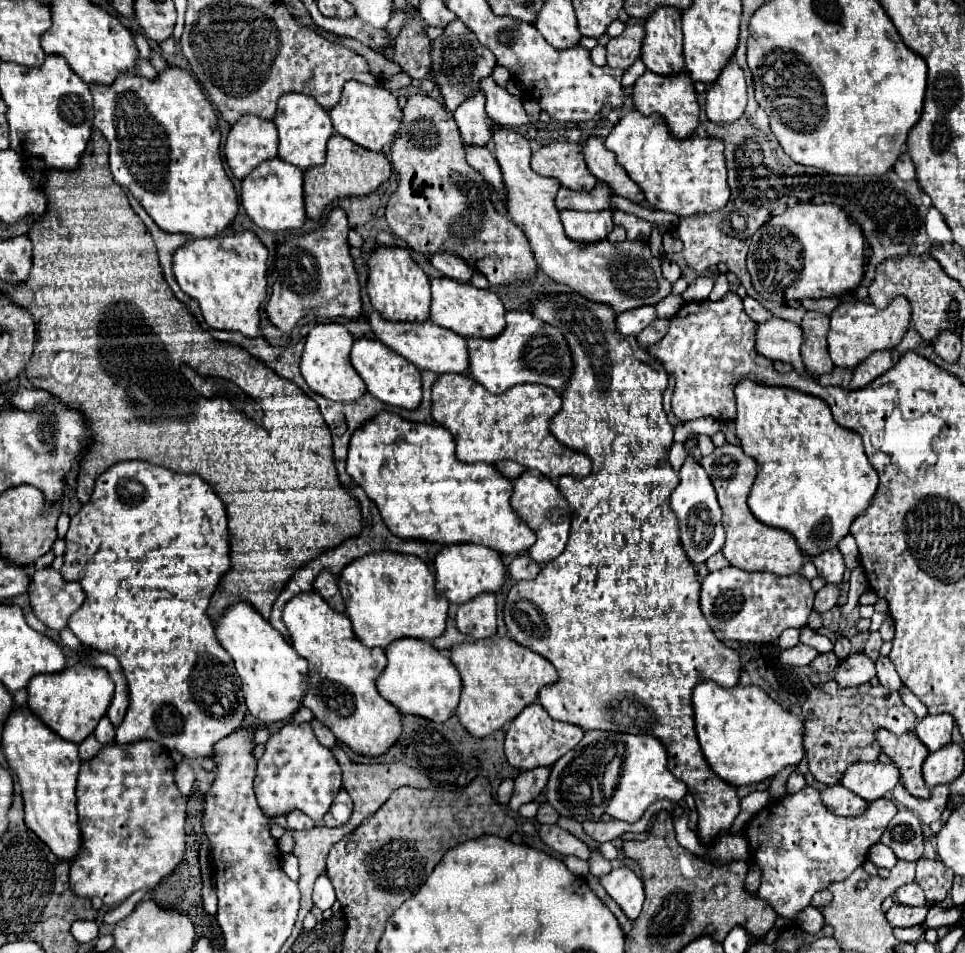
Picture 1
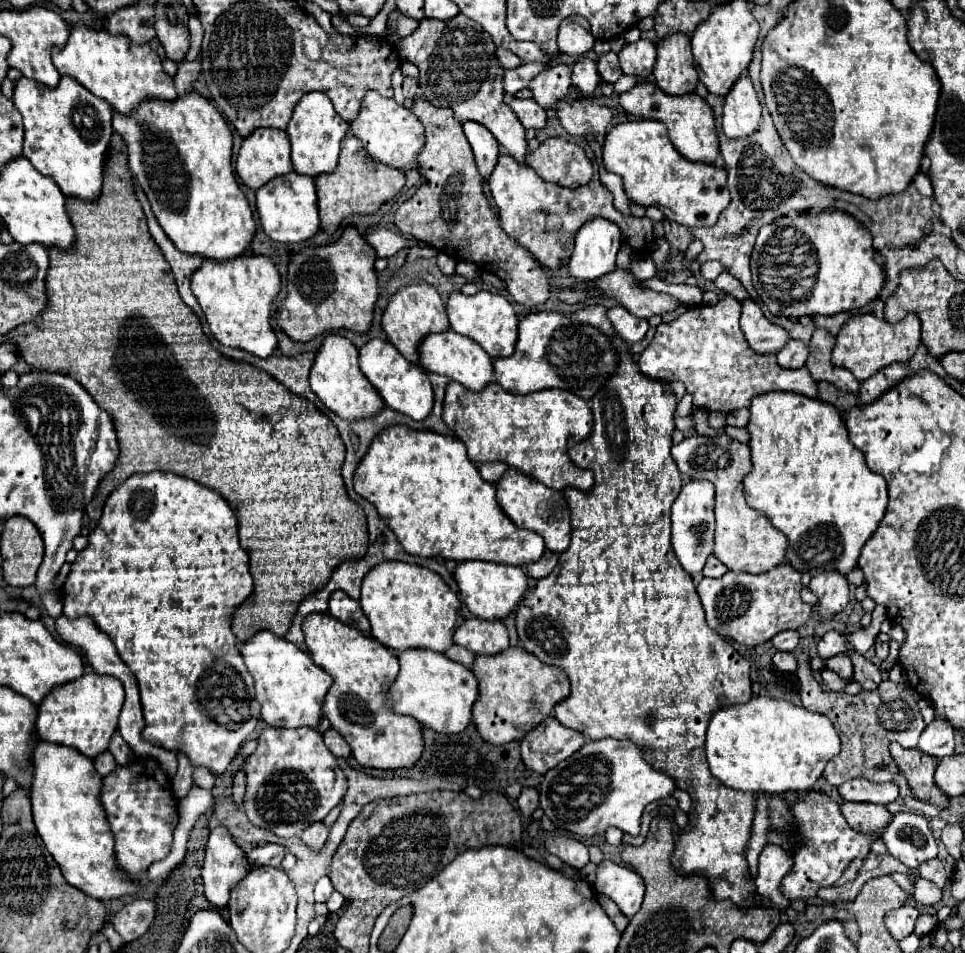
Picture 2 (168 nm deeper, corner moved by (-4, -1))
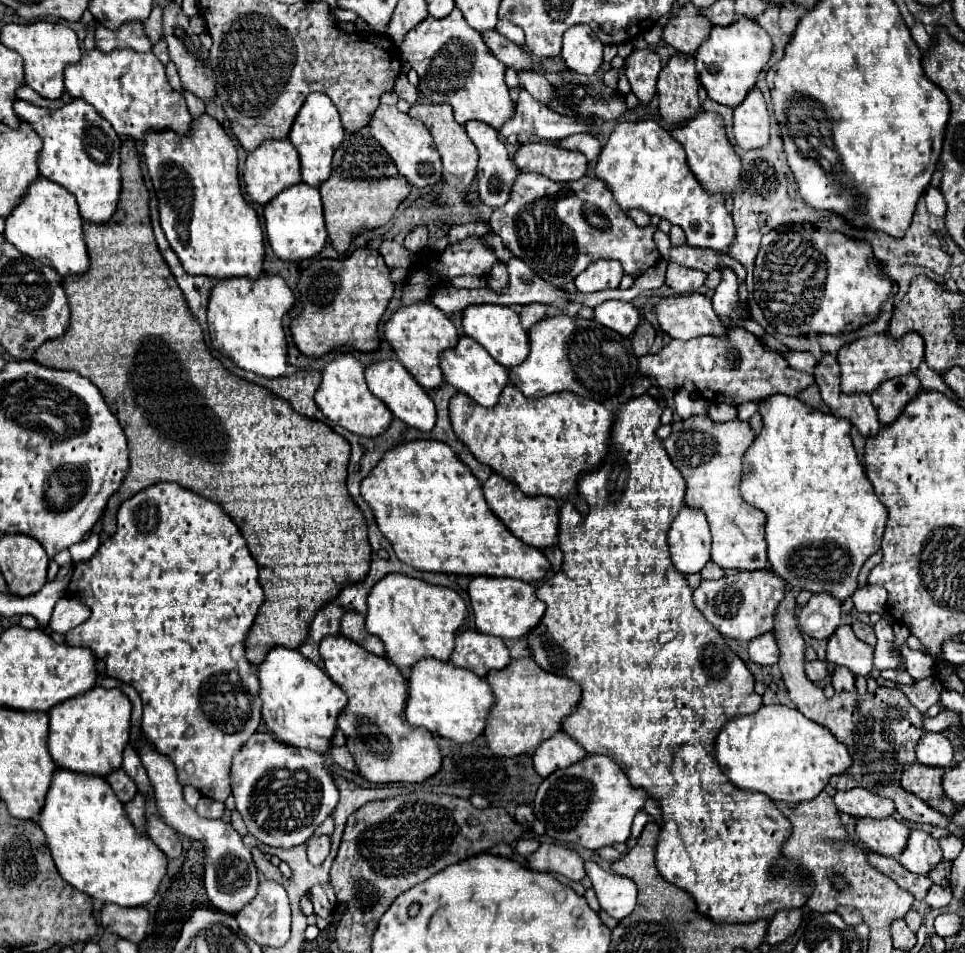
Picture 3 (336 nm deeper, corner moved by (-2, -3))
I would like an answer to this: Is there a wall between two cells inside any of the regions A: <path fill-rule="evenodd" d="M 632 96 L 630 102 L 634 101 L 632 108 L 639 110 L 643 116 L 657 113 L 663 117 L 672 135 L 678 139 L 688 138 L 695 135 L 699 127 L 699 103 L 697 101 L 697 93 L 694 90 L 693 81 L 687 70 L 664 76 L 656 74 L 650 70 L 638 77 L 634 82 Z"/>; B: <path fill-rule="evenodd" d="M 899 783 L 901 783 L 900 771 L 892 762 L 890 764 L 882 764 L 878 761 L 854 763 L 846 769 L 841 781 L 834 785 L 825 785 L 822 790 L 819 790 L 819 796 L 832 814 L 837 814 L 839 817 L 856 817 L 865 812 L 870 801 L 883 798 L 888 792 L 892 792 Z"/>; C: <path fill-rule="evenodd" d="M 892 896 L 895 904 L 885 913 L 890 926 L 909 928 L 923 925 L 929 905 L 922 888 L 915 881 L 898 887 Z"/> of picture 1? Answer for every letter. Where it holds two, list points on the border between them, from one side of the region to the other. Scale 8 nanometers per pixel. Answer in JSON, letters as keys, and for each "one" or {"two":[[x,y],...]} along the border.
{"A":"one","B":{"two":[[840,782],[862,797],[867,803]]},"C":{"two":[[895,902],[912,906],[926,905]]}}

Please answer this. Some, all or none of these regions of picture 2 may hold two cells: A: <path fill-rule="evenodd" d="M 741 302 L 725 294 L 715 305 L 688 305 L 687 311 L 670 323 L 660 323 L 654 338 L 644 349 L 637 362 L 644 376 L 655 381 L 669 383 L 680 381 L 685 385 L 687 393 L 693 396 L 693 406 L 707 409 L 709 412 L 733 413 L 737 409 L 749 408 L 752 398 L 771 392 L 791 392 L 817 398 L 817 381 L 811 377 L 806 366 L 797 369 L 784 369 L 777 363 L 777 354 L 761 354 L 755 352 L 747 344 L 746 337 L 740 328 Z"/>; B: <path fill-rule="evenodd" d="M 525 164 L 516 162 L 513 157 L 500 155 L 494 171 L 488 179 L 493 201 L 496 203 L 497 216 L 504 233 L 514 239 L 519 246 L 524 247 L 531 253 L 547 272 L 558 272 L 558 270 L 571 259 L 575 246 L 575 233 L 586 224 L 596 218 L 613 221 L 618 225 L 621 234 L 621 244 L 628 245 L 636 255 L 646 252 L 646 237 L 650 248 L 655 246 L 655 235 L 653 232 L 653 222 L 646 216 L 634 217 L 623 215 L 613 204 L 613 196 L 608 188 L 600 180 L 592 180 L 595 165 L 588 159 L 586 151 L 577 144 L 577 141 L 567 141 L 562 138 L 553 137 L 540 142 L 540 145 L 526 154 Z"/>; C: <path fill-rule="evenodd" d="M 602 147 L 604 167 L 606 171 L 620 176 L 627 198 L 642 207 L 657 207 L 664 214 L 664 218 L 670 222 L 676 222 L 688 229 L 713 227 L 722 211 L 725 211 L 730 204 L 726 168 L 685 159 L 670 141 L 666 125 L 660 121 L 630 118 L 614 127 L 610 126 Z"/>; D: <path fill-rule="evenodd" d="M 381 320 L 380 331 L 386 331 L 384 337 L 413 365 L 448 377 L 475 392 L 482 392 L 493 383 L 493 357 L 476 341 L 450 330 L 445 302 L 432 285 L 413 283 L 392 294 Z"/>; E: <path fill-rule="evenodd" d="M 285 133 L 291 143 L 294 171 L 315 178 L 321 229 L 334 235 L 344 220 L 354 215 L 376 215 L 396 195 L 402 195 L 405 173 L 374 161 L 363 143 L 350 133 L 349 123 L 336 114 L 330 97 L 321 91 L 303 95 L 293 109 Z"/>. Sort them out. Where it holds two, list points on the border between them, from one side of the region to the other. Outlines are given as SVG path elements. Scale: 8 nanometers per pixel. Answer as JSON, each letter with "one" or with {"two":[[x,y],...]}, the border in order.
{"A":"one","B":{"two":[[526,163],[543,179],[570,188],[591,180]]},"C":"one","D":{"two":[[449,330],[431,332],[421,342],[418,347],[420,364]]},"E":{"two":[[349,133],[340,142],[335,168],[332,171],[319,174],[315,178]]}}

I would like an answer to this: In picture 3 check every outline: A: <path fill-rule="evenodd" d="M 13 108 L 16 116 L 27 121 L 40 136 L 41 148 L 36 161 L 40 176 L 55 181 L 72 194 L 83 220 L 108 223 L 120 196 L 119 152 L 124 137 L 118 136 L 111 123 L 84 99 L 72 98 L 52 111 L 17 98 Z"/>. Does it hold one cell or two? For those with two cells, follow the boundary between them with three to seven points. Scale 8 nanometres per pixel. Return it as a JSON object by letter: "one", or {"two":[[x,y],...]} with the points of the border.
{"A":"one"}

